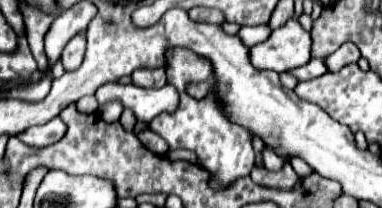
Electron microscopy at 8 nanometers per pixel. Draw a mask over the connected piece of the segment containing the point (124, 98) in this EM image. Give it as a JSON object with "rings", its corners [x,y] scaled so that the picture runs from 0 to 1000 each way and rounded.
{"rings":[[[277,399],[251,438],[262,505],[288,486],[314,486],[330,524],[346,524],[361,582],[393,591],[408,553],[429,534],[455,534],[466,514],[466,438],[450,409],[419,428],[372,428],[356,409]]]}

